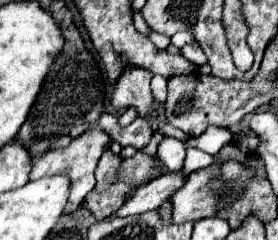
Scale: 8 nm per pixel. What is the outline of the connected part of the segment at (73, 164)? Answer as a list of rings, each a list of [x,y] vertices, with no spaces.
[[[92,125],[88,131],[74,137],[68,147],[48,151],[42,157],[36,157],[30,179],[40,179],[40,177],[46,177],[46,175],[58,175],[58,173],[68,175],[70,181],[72,181],[72,187],[70,187],[70,199],[68,199],[68,205],[66,205],[66,213],[72,213],[72,211],[78,209],[78,205],[84,201],[84,197],[94,189],[94,185],[96,185],[96,179],[94,179],[96,165],[98,165],[102,153],[110,147],[110,143],[112,143],[110,135],[106,131],[102,131],[98,125]]]

